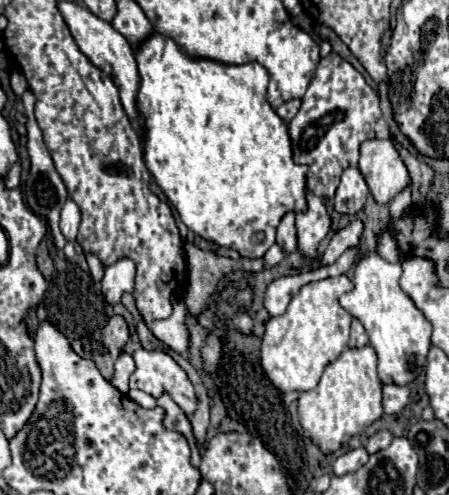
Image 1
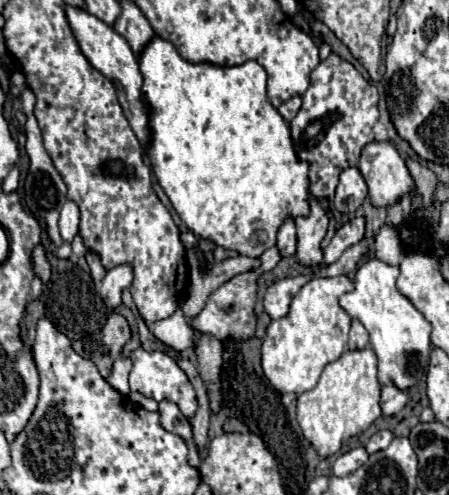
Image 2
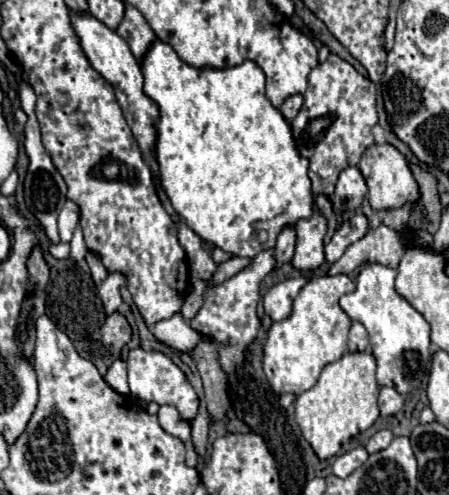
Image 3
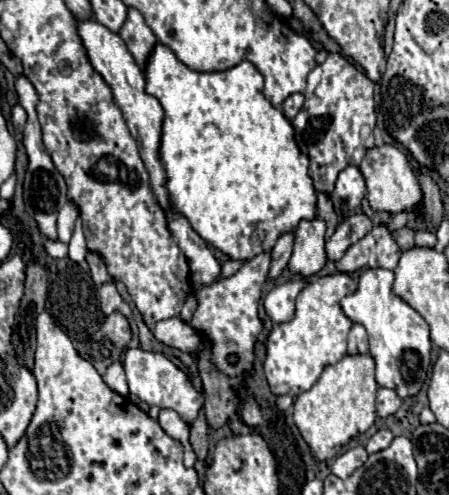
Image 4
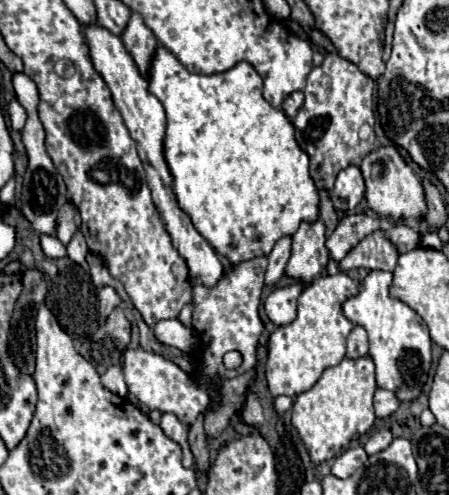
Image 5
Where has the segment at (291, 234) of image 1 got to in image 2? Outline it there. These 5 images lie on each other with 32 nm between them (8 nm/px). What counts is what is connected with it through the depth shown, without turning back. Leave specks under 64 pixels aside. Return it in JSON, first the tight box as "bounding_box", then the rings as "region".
{"bounding_box":[276,218,296,258],"region":[[[288,218],[288,220],[280,226],[276,248],[278,248],[278,252],[280,252],[282,258],[294,256],[294,252],[296,252],[296,228],[294,228],[294,220],[292,220],[292,218]]]}

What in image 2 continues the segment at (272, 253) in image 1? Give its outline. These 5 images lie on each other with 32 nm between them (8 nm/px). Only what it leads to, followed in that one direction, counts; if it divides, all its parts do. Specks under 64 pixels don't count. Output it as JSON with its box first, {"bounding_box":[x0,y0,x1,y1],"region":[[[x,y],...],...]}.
{"bounding_box":[192,248,280,342],"region":[[[268,248],[260,258],[260,266],[256,270],[244,272],[234,276],[232,280],[224,282],[216,294],[210,294],[210,298],[206,300],[206,306],[202,308],[202,312],[192,319],[192,327],[199,330],[203,334],[212,334],[218,340],[226,342],[226,340],[250,340],[256,334],[256,314],[254,314],[254,304],[256,304],[256,290],[258,290],[258,278],[266,272],[270,272],[278,262],[280,262],[280,254],[278,248]]]}

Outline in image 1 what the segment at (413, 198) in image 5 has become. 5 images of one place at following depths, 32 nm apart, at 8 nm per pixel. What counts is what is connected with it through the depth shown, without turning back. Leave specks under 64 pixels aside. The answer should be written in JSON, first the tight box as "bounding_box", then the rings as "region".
{"bounding_box":[358,140,410,204],"region":[[[366,140],[360,148],[358,168],[378,204],[392,202],[398,192],[410,186],[408,170],[390,140]]]}

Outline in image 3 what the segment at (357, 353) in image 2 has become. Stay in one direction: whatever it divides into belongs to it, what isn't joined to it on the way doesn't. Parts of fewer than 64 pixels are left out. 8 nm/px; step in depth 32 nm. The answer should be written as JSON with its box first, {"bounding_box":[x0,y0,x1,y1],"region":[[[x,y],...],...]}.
{"bounding_box":[296,352,380,460],"region":[[[346,352],[338,362],[328,364],[322,370],[322,376],[310,390],[296,398],[296,424],[320,460],[336,456],[350,438],[368,430],[378,418],[376,400],[380,386],[374,374],[376,360],[370,352]]]}

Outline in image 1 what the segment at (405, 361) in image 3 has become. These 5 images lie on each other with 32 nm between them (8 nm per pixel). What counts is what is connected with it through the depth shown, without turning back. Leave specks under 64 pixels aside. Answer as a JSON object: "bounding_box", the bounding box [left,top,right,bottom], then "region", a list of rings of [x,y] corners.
{"bounding_box":[340,252,432,386],"region":[[[370,252],[354,268],[354,290],[340,298],[340,306],[358,318],[370,336],[370,346],[378,354],[378,376],[382,384],[396,386],[412,384],[424,374],[432,332],[432,324],[398,286],[400,274],[400,264],[390,264],[382,260],[378,252]]]}

